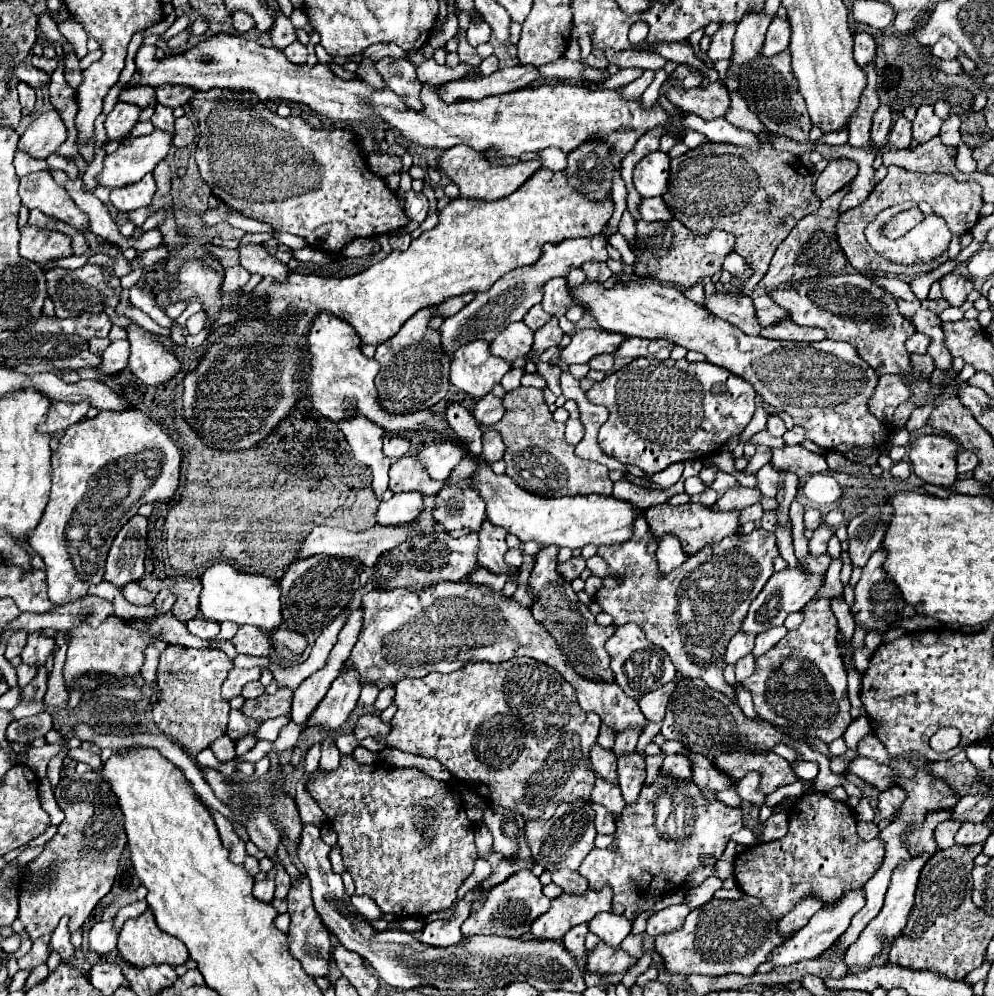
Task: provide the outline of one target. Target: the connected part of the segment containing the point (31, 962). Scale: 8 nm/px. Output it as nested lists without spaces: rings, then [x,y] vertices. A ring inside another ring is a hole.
[[[46,933],[46,935],[42,935],[38,941],[34,941],[34,945],[32,945],[30,953],[28,953],[26,957],[18,959],[18,965],[20,965],[20,969],[26,969],[26,967],[38,967],[38,965],[46,963],[46,959],[48,959],[46,945],[48,945],[50,937],[52,937],[52,933]]]

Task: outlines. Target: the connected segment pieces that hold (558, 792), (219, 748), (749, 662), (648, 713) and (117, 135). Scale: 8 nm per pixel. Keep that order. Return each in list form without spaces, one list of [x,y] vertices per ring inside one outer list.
[[[518,657],[518,659],[510,659],[504,663],[468,663],[466,667],[442,675],[442,673],[430,673],[422,679],[402,679],[396,685],[396,697],[394,697],[394,705],[398,707],[394,719],[392,719],[392,733],[388,733],[388,737],[380,737],[380,743],[386,743],[390,747],[402,749],[402,751],[410,751],[410,753],[420,753],[424,757],[434,757],[438,759],[450,773],[452,777],[456,777],[458,781],[466,783],[470,787],[472,793],[480,795],[482,799],[488,801],[488,805],[496,807],[502,805],[506,809],[518,809],[526,821],[534,821],[534,819],[548,819],[552,817],[552,813],[556,811],[556,807],[564,801],[574,801],[576,797],[584,797],[590,799],[590,791],[594,787],[594,771],[592,771],[592,763],[590,763],[590,747],[596,743],[598,737],[598,729],[600,729],[600,717],[596,713],[584,713],[584,709],[578,705],[576,701],[576,691],[574,687],[552,667],[530,659],[530,657]]]
[[[222,735],[218,741],[214,741],[210,745],[210,749],[214,751],[216,759],[226,763],[226,761],[232,761],[236,757],[236,751],[234,751],[234,741],[228,737],[228,735]]]
[[[750,653],[743,658],[741,658],[735,664],[735,677],[736,681],[743,681],[748,678],[755,669],[755,657]]]
[[[676,675],[670,683],[662,685],[662,687],[656,689],[656,691],[650,691],[648,695],[644,695],[644,697],[638,701],[642,713],[644,713],[644,717],[646,717],[648,721],[662,721],[662,719],[664,719],[664,711],[666,711],[666,705],[668,705],[668,697],[670,697],[672,691],[676,689],[676,681],[678,681],[678,679],[680,679],[680,677]]]
[[[116,103],[116,107],[108,113],[106,117],[106,131],[110,141],[120,141],[126,135],[130,135],[132,127],[138,123],[140,117],[140,107],[130,105],[130,103]]]

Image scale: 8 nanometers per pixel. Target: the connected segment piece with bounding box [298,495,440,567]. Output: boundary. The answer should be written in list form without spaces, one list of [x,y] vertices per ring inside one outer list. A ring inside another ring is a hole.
[[[426,495],[424,497],[424,511],[420,513],[420,517],[414,521],[414,523],[408,523],[408,525],[398,525],[398,527],[382,527],[382,525],[374,525],[370,531],[364,531],[364,533],[348,533],[348,531],[342,531],[342,529],[332,529],[332,527],[314,527],[314,531],[306,537],[304,541],[304,547],[300,549],[298,553],[298,559],[304,559],[304,557],[312,557],[316,553],[324,553],[324,555],[334,555],[334,557],[352,557],[352,559],[360,559],[362,565],[366,567],[372,567],[378,559],[378,555],[382,555],[384,551],[400,545],[402,541],[408,539],[408,535],[412,533],[436,533],[440,531],[440,523],[434,521],[432,517],[432,505],[434,505],[434,495]]]

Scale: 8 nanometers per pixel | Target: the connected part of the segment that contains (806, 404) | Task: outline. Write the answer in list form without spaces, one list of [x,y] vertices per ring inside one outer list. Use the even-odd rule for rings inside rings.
[[[584,281],[578,287],[570,287],[570,295],[604,331],[628,337],[668,339],[674,345],[704,353],[712,365],[724,367],[746,379],[764,403],[786,411],[796,425],[804,427],[806,439],[826,451],[846,451],[852,447],[880,449],[888,441],[890,423],[872,417],[866,405],[878,377],[866,361],[860,361],[860,355],[848,343],[828,339],[820,343],[796,343],[748,337],[734,325],[712,317],[702,305],[686,299],[680,289],[662,283],[618,283],[616,287],[606,289],[600,283]]]

